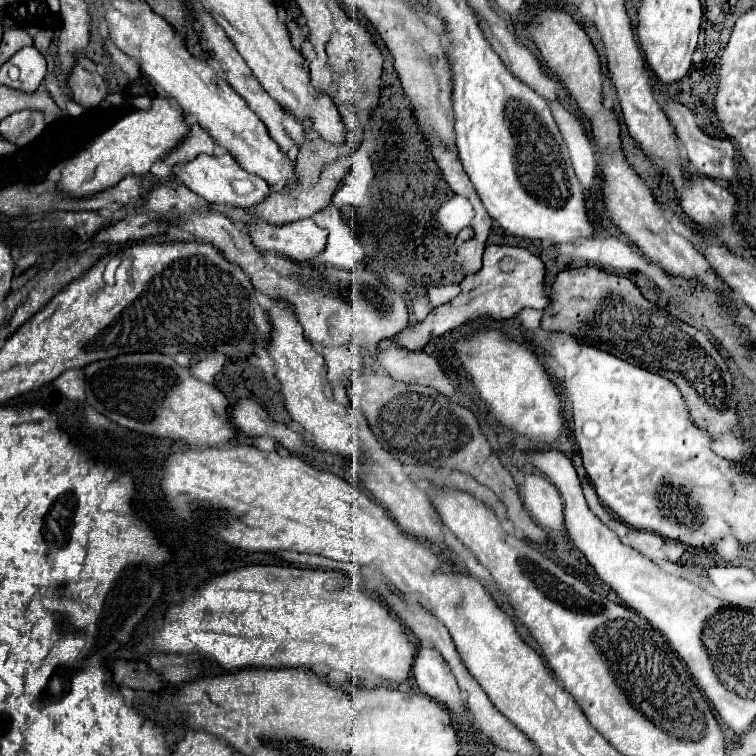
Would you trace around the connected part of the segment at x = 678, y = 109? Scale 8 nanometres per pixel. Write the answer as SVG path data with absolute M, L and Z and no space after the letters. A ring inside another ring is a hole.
M655 90L655 98L661 104L663 112L667 114L669 122L673 124L675 134L681 140L681 144L685 148L685 154L687 154L689 162L695 166L695 170L699 170L701 174L711 176L715 180L727 180L727 182L735 184L737 180L735 180L735 150L733 150L733 144L729 140L713 140L705 132L701 132L701 128L697 126L695 116L691 114L691 110L687 106L683 106L683 104L675 102L667 92Z

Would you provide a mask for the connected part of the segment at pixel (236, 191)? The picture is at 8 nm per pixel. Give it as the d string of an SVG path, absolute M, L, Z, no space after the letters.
M223 152L219 156L199 154L195 160L175 164L173 166L173 178L177 182L181 182L183 186L187 186L197 196L205 198L207 202L233 204L233 206L243 206L243 208L253 208L269 192L267 182L263 182L261 176L245 172L229 152Z

